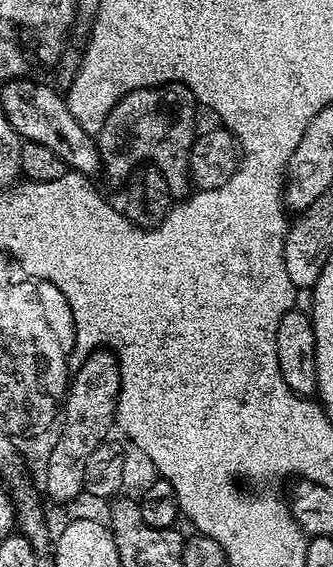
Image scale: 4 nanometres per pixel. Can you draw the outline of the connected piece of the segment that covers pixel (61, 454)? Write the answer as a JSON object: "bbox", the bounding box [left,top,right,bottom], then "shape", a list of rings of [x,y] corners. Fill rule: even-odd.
{"bbox":[43,354,120,503],"shape":[[[111,354],[111,363],[91,363],[87,371],[99,371],[99,375],[91,375],[91,383],[87,383],[87,375],[72,374],[68,382],[68,392],[64,398],[61,411],[63,425],[51,452],[47,455],[47,468],[43,471],[43,487],[47,495],[55,503],[71,503],[78,495],[84,494],[83,478],[85,464],[93,449],[108,440],[116,422],[116,401],[120,395],[120,367],[118,356]],[[91,387],[91,391],[87,391]]]}

